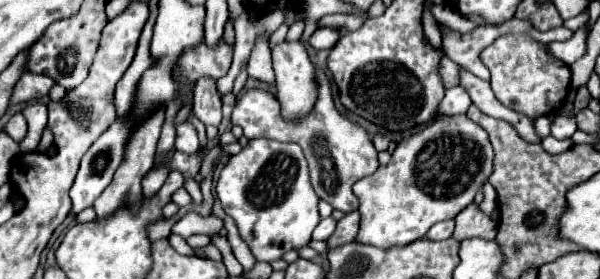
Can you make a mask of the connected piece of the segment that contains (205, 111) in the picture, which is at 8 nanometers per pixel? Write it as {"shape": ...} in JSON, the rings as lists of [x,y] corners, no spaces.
{"shape":[[[202,78],[194,90],[194,114],[206,126],[218,126],[222,120],[222,102],[220,92],[216,88],[216,80]]]}

